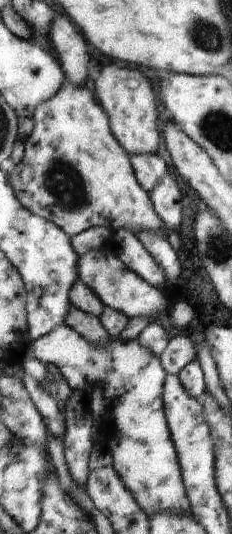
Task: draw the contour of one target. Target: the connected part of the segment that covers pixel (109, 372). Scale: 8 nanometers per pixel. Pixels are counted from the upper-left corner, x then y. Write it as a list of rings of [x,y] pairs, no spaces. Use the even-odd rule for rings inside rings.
[[[65,323],[43,335],[42,338],[33,340],[32,343],[33,357],[46,364],[56,365],[73,391],[85,391],[85,394],[91,398],[96,387],[101,390],[101,395],[106,399],[108,407],[108,418],[116,425],[116,435],[109,444],[113,455],[114,469],[146,515],[163,514],[164,512],[188,514],[191,507],[186,497],[174,439],[172,439],[167,424],[167,414],[163,408],[163,383],[166,371],[159,356],[154,355],[138,339],[124,342],[120,338],[110,337],[103,346],[93,344],[84,339],[84,336],[81,336],[75,328],[68,327]]]

